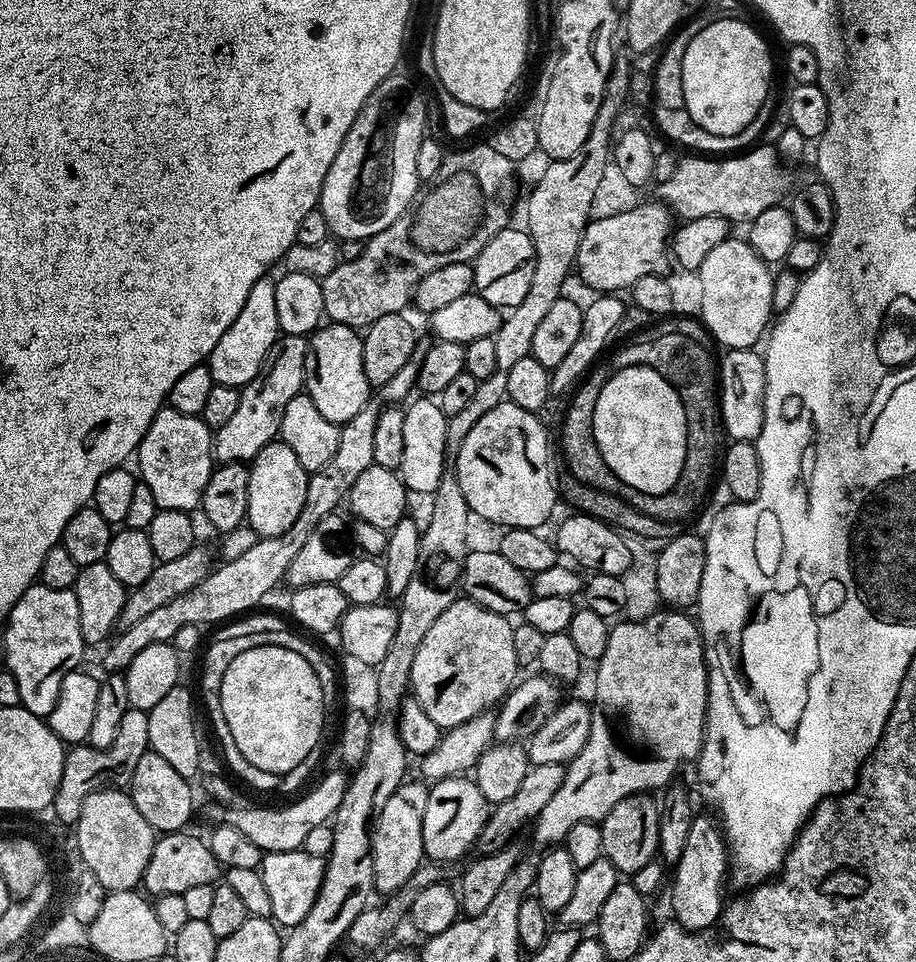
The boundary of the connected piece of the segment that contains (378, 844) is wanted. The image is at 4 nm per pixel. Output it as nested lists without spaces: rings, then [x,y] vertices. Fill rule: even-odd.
[[[405,782],[390,794],[386,806],[376,816],[372,826],[372,857],[374,858],[374,889],[380,894],[397,892],[420,864],[425,863],[422,846],[422,818],[426,814],[429,785]]]

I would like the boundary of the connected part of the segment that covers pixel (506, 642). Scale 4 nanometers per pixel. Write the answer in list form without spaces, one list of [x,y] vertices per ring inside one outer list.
[[[457,598],[426,630],[426,638],[414,654],[410,692],[441,730],[462,726],[462,722],[499,705],[517,683],[514,624],[510,621],[508,616],[486,610],[473,600]]]

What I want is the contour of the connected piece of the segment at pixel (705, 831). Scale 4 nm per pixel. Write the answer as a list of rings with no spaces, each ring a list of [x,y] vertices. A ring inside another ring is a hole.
[[[697,815],[693,819],[685,849],[674,865],[676,873],[670,876],[675,923],[692,934],[713,927],[721,919],[726,903],[724,876],[726,880],[730,872],[730,853],[719,823],[711,815],[708,816]]]

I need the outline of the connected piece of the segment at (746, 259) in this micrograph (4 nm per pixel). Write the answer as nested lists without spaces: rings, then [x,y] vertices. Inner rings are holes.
[[[729,238],[718,242],[718,246],[714,246],[714,250],[710,250],[710,254],[706,254],[706,258],[700,263],[698,275],[700,275],[700,313],[698,316],[713,341],[717,345],[725,344],[723,347],[728,350],[751,349],[759,340],[761,343],[762,337],[769,331],[770,321],[774,316],[772,311],[774,272],[762,258],[758,258],[758,254],[754,254],[747,239]]]

